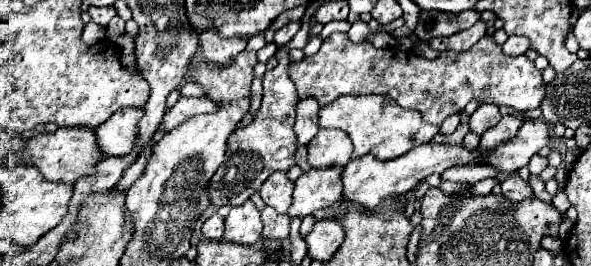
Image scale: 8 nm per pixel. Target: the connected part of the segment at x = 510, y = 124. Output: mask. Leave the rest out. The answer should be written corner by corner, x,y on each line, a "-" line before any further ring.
515,115
503,117
495,127
491,127
487,133
481,135
481,145
479,147
483,147
483,151
487,151
487,149
493,149
495,145
501,145
503,141
513,139
523,123
525,123
523,117
515,117

